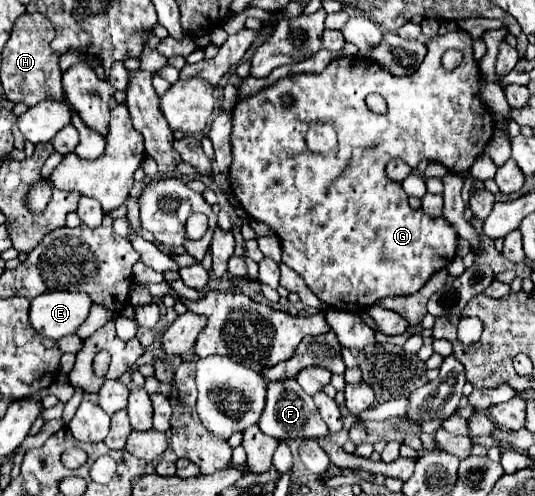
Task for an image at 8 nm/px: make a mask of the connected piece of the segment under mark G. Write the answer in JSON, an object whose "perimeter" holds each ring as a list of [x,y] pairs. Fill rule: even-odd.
{"perimeter":[[[456,31],[456,33],[446,33],[446,35],[440,35],[440,37],[434,37],[428,41],[428,55],[426,59],[422,61],[422,65],[418,67],[418,71],[414,75],[406,75],[406,77],[396,77],[392,75],[390,71],[382,69],[378,63],[374,61],[366,61],[358,55],[354,57],[340,57],[336,61],[332,61],[328,65],[326,71],[318,73],[318,75],[312,75],[312,73],[300,73],[300,75],[290,75],[290,77],[284,77],[280,81],[276,81],[274,85],[270,87],[264,87],[260,89],[256,95],[250,95],[250,97],[244,97],[236,103],[234,111],[232,111],[232,133],[230,133],[230,143],[232,143],[232,165],[230,165],[230,173],[228,173],[228,181],[230,181],[230,187],[232,187],[232,193],[234,197],[238,199],[238,203],[242,205],[242,209],[256,221],[262,221],[266,225],[270,225],[276,235],[280,237],[280,243],[282,243],[282,263],[286,263],[290,269],[294,269],[308,285],[308,289],[322,301],[326,303],[328,307],[334,307],[338,311],[350,311],[350,313],[362,313],[366,311],[368,307],[372,307],[374,303],[378,303],[380,299],[384,297],[398,297],[398,295],[412,295],[416,291],[420,291],[424,287],[424,283],[440,269],[448,267],[454,257],[456,257],[456,247],[458,247],[458,233],[456,233],[456,227],[452,227],[444,217],[430,217],[426,215],[424,211],[414,211],[410,209],[408,205],[408,195],[404,189],[400,189],[400,183],[392,181],[386,177],[386,163],[394,157],[406,161],[410,167],[416,167],[420,159],[430,159],[430,161],[438,161],[442,163],[444,167],[448,167],[452,173],[464,173],[472,167],[474,159],[478,155],[484,153],[484,147],[488,143],[488,139],[492,137],[492,129],[494,129],[494,121],[492,121],[492,115],[488,113],[488,109],[482,105],[482,101],[478,99],[478,89],[480,89],[480,69],[478,69],[478,63],[474,61],[472,57],[472,39],[468,33],[464,31]],[[448,49],[458,49],[462,51],[462,63],[452,69],[452,71],[446,71],[442,67],[442,55],[448,51]],[[370,93],[380,93],[384,99],[386,99],[386,105],[388,105],[388,113],[386,115],[374,115],[366,103],[364,103],[364,97],[370,95]],[[282,97],[290,97],[292,103],[290,105],[284,105],[282,103]],[[316,123],[330,123],[336,133],[338,133],[338,157],[332,157],[332,155],[318,155],[318,153],[312,153],[306,149],[306,131],[310,127],[314,127]],[[354,161],[354,169],[346,169],[348,163]]]}

